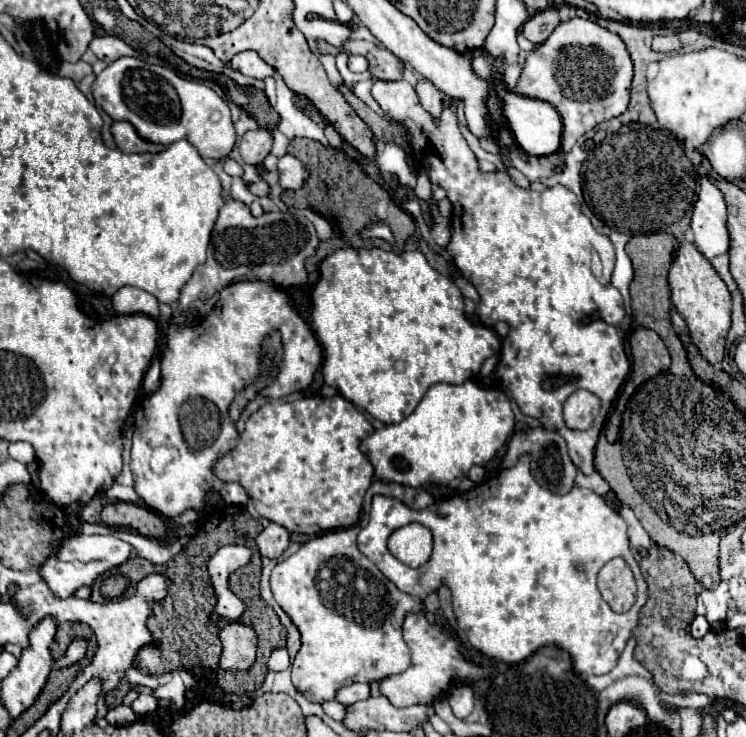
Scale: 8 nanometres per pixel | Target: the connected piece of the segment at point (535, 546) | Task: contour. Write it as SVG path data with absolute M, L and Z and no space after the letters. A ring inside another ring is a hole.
M523 454L515 466L501 470L495 480L485 480L469 492L439 500L423 510L409 508L397 498L377 494L373 496L369 524L359 532L357 546L401 592L413 596L417 602L425 602L429 594L437 592L445 584L453 594L453 610L459 630L475 652L495 662L519 664L543 646L557 646L569 652L577 672L607 674L617 664L633 628L639 622L640 610L647 602L647 584L631 554L627 524L599 494L587 488L573 486L567 494L555 494L543 488L531 474L529 464L531 456ZM409 522L421 522L433 534L433 554L417 570L399 562L385 548L385 538L395 528ZM615 556L623 556L635 574L638 588L637 602L625 614L613 612L597 588L597 572Z

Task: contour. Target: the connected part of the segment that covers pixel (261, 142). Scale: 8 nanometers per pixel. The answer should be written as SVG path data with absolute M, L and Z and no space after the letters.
M257 128L243 134L239 142L239 152L247 164L261 164L265 156L271 152L271 144L273 144L271 130Z

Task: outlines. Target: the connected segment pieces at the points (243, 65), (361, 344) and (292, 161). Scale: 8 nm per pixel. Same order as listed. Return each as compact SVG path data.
M245 50L245 52L235 54L233 60L231 60L231 66L233 66L235 70L239 70L241 74L245 74L245 76L251 76L251 78L260 80L275 74L275 68L269 66L269 64L267 64L257 52L253 52L253 50Z
M343 248L343 250L335 250L331 256L327 256L321 264L319 264L319 280L313 284L311 290L311 300L313 300L313 310L311 310L311 320L313 320L313 332L317 336L317 340L323 344L323 382L337 388L339 394L353 402L355 406L367 410L371 416L375 416L377 420L381 420L383 424L397 424L401 422L405 416L409 416L415 406L419 404L419 400L423 398L423 394L427 392L427 388L431 384L439 384L439 382L447 382L447 384L463 384L469 378L473 378L483 362L494 354L497 354L501 349L501 338L482 324L473 324L471 320L467 320L465 316L465 302L463 302L463 294L457 288L457 284L443 276L441 272L437 272L427 258L423 256L423 252L415 250L415 252L385 252L381 248Z
M291 154L279 158L279 184L283 190L301 188L305 178L307 178L307 170L297 158L293 158Z

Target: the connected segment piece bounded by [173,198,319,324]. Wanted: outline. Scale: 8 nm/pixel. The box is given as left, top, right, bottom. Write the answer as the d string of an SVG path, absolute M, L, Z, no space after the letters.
M229 198L219 210L205 264L195 268L191 280L181 290L179 312L173 314L173 322L189 324L183 318L189 304L201 294L213 296L217 290L221 290L225 284L231 284L233 280L263 280L283 288L307 284L309 274L303 268L303 262L317 250L317 246L317 232L307 218L295 218L289 212L265 212L263 216L255 218L249 212L247 204Z

